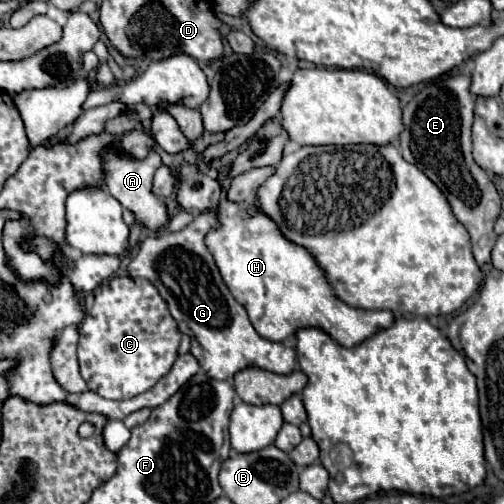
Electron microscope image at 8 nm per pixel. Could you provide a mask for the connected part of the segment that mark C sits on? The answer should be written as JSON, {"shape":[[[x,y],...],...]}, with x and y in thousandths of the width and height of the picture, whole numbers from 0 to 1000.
{"shape":[[[228,546],[212,558],[204,558],[188,581],[185,601],[161,641],[157,657],[157,736],[169,752],[173,768],[188,776],[192,784],[208,792],[260,792],[280,784],[284,776],[296,776],[331,736],[339,736],[347,712],[355,708],[355,681],[359,681],[359,657],[339,633],[339,621],[331,617],[331,601],[323,601],[323,589],[292,554],[260,554],[256,546]]]}

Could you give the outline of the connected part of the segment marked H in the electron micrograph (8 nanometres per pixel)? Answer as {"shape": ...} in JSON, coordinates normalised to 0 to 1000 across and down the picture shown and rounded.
{"shape":[[[442,359],[442,387],[435,399],[438,450],[419,458],[407,470],[407,482],[427,510],[446,565],[490,613],[494,633],[518,669],[534,677],[565,677],[601,649],[633,649],[673,685],[708,688],[720,673],[744,665],[744,657],[784,641],[776,617],[724,617],[673,597],[617,502],[573,482],[554,462],[550,446],[514,423],[506,399],[486,411],[450,399],[450,371],[454,359]]]}

